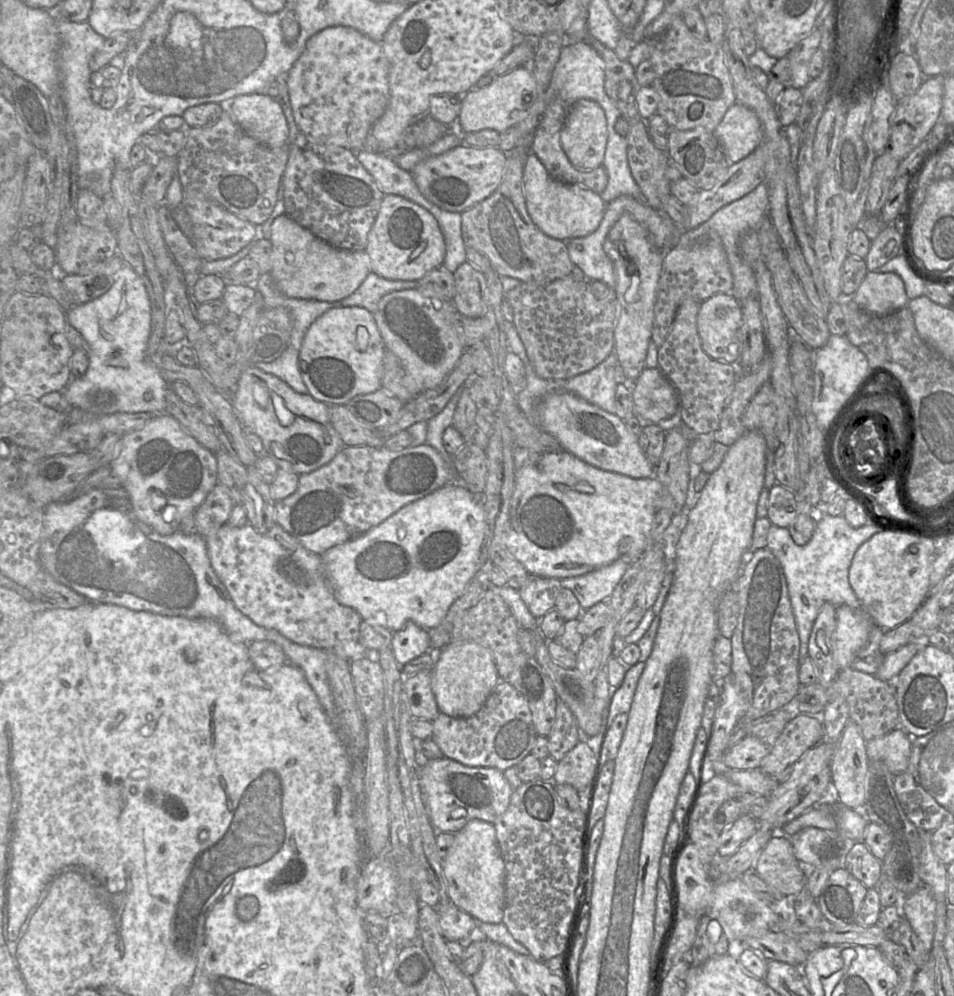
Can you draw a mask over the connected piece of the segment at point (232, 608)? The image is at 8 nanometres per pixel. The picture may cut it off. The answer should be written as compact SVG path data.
M97 487L75 499L48 504L44 510L39 560L56 581L84 596L89 602L115 604L134 611L166 616L214 619L234 641L251 643L269 640L276 643L283 650L286 662L303 671L329 722L337 730L337 714L326 673L326 651L296 644L276 630L258 626L240 612L211 566L206 539L198 533L186 535L180 530L170 535L158 533L137 518L130 495L124 488Z

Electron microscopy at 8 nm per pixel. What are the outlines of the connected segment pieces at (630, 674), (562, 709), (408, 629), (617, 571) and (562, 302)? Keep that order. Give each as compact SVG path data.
M637 662L632 666L628 666L622 684L612 690L606 728L612 724L618 714L628 713L630 711L636 687L644 668L645 663L643 662Z
M557 697L556 718L548 739L549 755L560 761L579 741L582 734L568 706Z
M408 621L402 629L393 632L391 649L396 662L404 666L430 649L429 631Z
M616 560L584 575L560 579L561 586L570 589L582 609L587 610L599 602L610 599L628 566L623 560Z
M569 275L548 284L521 282L506 293L506 299L513 308L512 323L525 346L531 365L543 379L569 379L593 369L614 352L614 329L618 317L615 289L609 289L604 298L597 299L589 281L578 282Z

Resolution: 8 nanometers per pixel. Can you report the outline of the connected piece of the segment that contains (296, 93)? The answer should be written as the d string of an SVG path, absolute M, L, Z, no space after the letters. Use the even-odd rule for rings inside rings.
M332 26L319 31L308 39L305 50L288 72L287 86L294 120L299 130L304 133L311 142L322 145L335 145L353 151L359 151L366 147L367 138L372 126L382 115L388 104L390 95L389 63L383 52L381 43L370 39L368 36L354 28L347 26Z

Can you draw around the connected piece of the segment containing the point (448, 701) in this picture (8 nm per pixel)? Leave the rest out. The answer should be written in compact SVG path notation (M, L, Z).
M450 642L439 652L432 669L432 691L439 711L453 718L478 712L500 680L492 651L475 642Z

